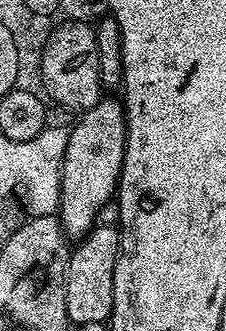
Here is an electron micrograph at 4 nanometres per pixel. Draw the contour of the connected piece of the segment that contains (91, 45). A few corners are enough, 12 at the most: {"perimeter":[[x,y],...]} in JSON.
{"perimeter":[[88,22],[49,31],[42,85],[51,103],[90,110],[103,97]]}

